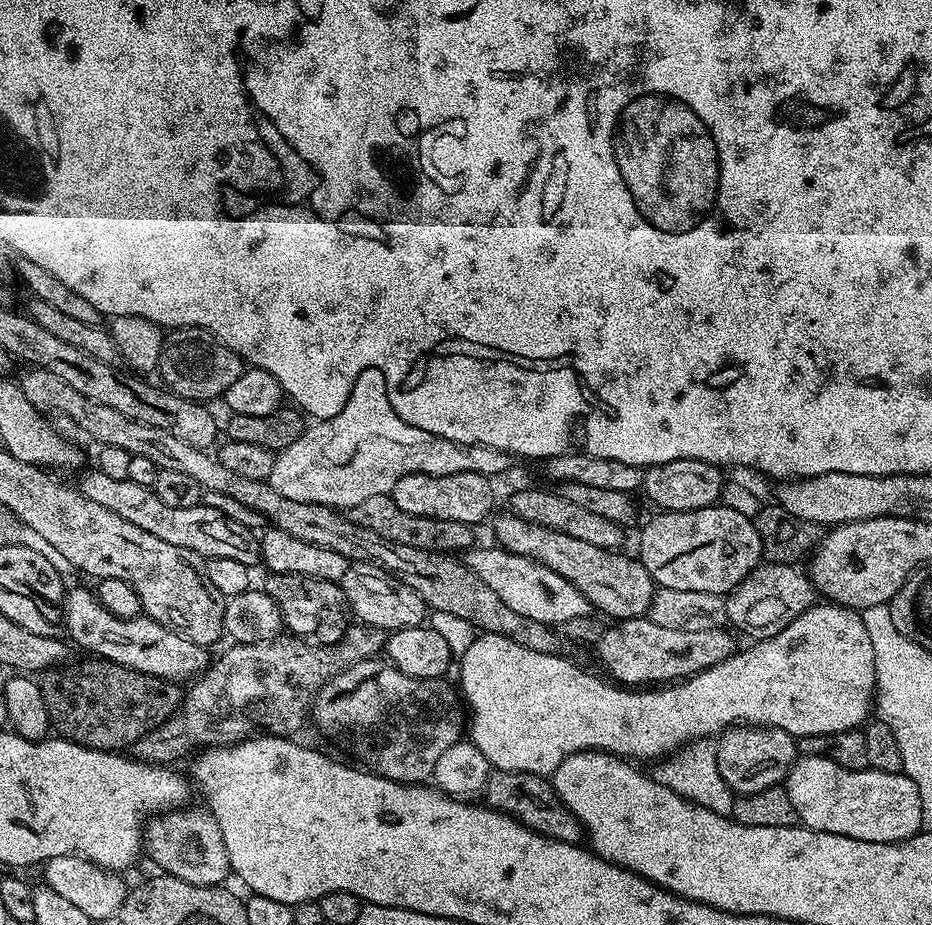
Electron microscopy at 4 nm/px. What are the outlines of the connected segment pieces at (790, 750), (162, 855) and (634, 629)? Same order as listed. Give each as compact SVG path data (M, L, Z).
M733 726L719 737L716 744L718 774L722 774L726 786L730 786L736 796L749 796L783 785L788 769L798 759L796 741L797 737L786 734L781 728Z
M192 807L174 808L151 817L150 823L143 829L142 844L146 855L158 862L167 875L182 878L182 882L190 882L194 886L215 888L223 885L224 879L232 872L226 842L211 812L203 807Z
M641 618L622 620L608 627L601 631L595 648L601 666L620 686L660 686L665 682L679 682L730 658L738 648L732 641L733 633L724 626L667 628Z

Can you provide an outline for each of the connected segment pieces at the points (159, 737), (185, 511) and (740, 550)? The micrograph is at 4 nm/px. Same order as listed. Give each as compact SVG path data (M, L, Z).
M356 622L349 626L346 634L336 644L312 643L291 634L281 634L273 640L263 640L257 644L233 643L232 648L226 649L217 660L215 657L209 663L199 679L191 685L193 688L183 693L180 709L164 720L162 726L158 726L153 732L147 732L132 744L130 755L142 764L172 766L177 763L175 760L182 759L187 752L219 748L229 742L247 740L257 733L295 737L304 720L306 724L309 719L312 702L321 686L342 670L363 660L379 657L388 638L389 633L384 629L369 628L366 624Z
M99 470L91 471L85 471L83 473L85 476L78 481L80 493L98 502L98 506L106 506L106 510L118 514L118 518L126 518L126 522L134 522L134 526L142 526L146 534L154 534L154 538L162 538L162 542L170 542L173 546L186 546L186 550L194 550L205 558L234 558L234 562L242 562L249 566L261 563L260 541L257 533L253 529L242 526L242 522L234 522L234 518L226 518L222 510L214 510L203 502L198 506L166 506L166 502L162 502L162 498L158 498L158 494L153 489L138 486L138 482L130 479L110 478Z
M722 502L702 510L682 510L681 512L665 512L660 510L655 514L657 516L640 532L640 552L638 551L638 558L646 566L646 570L650 572L650 576L657 584L657 587L674 590L699 590L701 594L718 594L719 596L727 597L729 592L733 592L762 563L764 551L762 550L762 542L758 538L758 530L756 529L753 517L746 514L738 514L738 510L730 510Z

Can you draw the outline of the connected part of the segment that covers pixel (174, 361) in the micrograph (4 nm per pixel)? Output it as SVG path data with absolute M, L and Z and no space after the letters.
M173 328L164 337L159 379L163 387L176 396L201 402L219 401L231 384L238 379L238 374L245 370L245 361L230 346L226 346L213 333L204 328Z

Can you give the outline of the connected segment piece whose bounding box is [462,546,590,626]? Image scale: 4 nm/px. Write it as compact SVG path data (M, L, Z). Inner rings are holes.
M473 546L467 549L463 553L462 563L474 574L478 574L478 578L482 578L482 582L486 582L486 586L490 586L490 590L494 590L494 594L498 594L498 598L502 598L502 602L514 610L514 614L523 614L525 618L534 618L534 622L549 626L561 626L572 618L589 615L587 598L570 582L566 582L562 574L554 574L554 570L522 554L507 552L499 546L491 547Z

